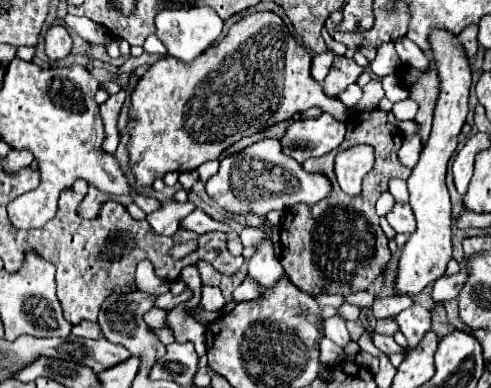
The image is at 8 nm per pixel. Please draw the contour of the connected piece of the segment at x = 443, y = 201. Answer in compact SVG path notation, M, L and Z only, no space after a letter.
M433 29L429 35L429 45L433 53L433 61L439 73L439 99L433 117L433 129L425 143L419 163L413 167L411 177L407 179L409 193L411 193L411 209L417 219L417 229L409 237L407 245L401 251L399 259L399 275L397 275L397 291L399 295L417 295L425 285L433 283L445 273L445 267L451 259L451 199L445 185L447 163L457 149L457 135L465 123L469 111L469 87L471 87L471 67L469 57L461 45L457 45L457 35L449 33L447 29Z

